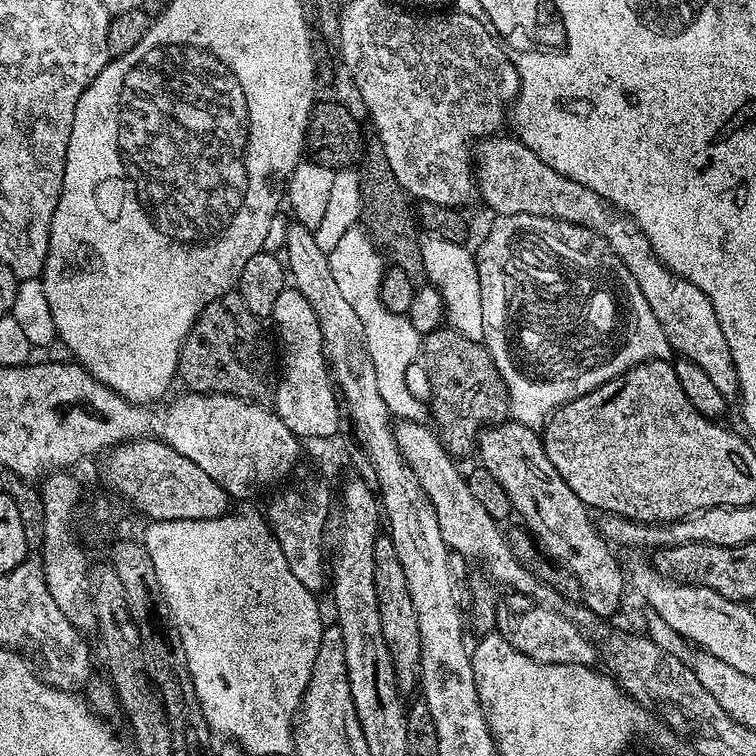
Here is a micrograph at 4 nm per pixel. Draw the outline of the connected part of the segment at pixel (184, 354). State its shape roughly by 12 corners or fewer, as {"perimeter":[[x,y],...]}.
{"perimeter":[[239,291],[210,302],[176,367],[192,394],[276,399],[278,356]]}

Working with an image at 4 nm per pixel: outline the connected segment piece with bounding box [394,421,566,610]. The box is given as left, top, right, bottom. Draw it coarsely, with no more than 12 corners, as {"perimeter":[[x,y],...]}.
{"perimeter":[[421,421],[394,428],[453,552],[547,609],[565,599],[516,558]]}

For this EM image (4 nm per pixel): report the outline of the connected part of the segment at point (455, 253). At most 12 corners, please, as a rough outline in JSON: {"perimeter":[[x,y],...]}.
{"perimeter":[[421,239],[427,281],[445,321],[482,342],[488,323],[475,255]]}

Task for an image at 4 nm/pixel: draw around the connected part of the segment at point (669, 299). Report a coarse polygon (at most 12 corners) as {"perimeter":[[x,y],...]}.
{"perimeter":[[518,138],[475,149],[496,216],[597,232],[638,282],[669,349],[740,395],[714,306],[635,222]]}

